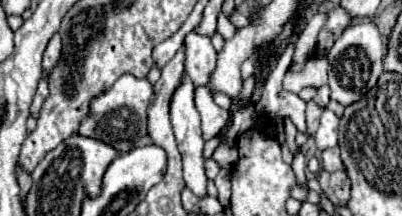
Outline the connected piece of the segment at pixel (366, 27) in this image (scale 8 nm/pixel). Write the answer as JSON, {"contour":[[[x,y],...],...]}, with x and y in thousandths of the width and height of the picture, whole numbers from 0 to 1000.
{"contour":[[[898,97],[883,116],[868,116],[848,171],[828,199],[818,227],[818,403],[823,403],[823,458],[843,468],[848,486],[873,486],[878,468],[893,468],[923,403],[933,403],[938,366],[953,338],[953,199],[943,171],[943,144],[933,106]]]}

